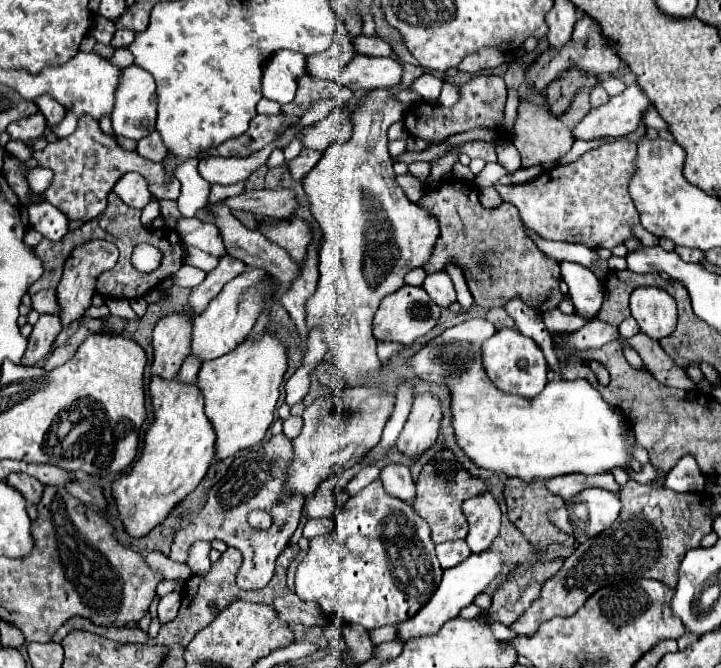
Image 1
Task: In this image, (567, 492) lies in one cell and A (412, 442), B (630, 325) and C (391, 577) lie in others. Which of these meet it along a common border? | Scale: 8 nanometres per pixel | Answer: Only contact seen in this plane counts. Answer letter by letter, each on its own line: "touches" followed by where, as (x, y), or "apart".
A: apart
B: apart
C: apart

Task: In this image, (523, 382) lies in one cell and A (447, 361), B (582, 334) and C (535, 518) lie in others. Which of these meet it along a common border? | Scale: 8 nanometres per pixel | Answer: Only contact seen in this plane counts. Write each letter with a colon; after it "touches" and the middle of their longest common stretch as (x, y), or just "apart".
A: touches (495, 381)
B: apart
C: apart

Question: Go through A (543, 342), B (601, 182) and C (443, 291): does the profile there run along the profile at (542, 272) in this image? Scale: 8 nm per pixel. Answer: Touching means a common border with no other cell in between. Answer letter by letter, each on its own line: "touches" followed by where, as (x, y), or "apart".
A: touches (525, 304)
B: touches (517, 210)
C: touches (435, 271)

